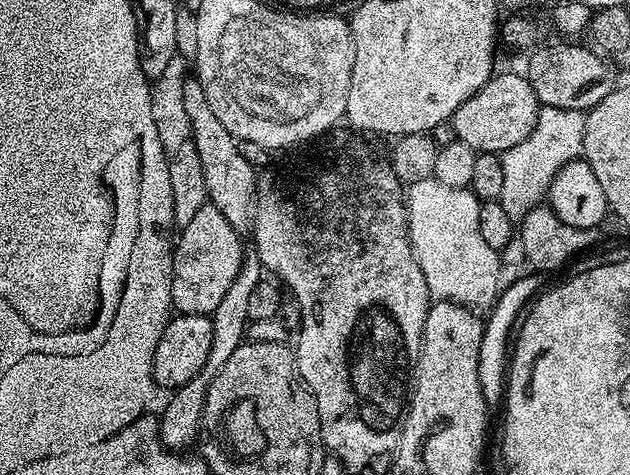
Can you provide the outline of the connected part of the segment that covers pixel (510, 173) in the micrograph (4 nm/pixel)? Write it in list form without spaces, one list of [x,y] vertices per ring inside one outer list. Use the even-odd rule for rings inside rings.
[[[540,108],[537,123],[533,131],[529,131],[529,139],[525,139],[525,143],[517,143],[517,147],[509,147],[509,151],[499,157],[501,171],[504,172],[499,201],[505,215],[513,223],[522,221],[525,214],[542,202],[552,179],[561,167],[583,157],[586,118],[586,112],[582,109]]]

